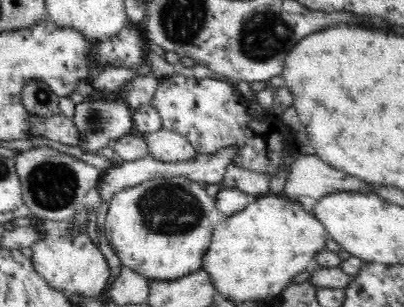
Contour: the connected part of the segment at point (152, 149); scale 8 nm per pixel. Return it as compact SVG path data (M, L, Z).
M160 127L148 135L137 134L147 144L149 155L164 163L182 163L198 157L196 149L176 131Z

